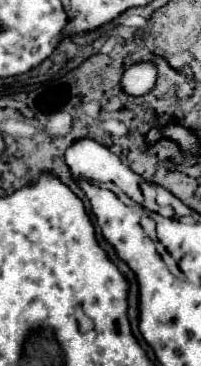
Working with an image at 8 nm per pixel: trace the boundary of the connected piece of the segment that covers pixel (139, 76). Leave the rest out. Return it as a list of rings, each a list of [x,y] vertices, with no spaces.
[[[150,62],[134,64],[122,76],[122,88],[132,96],[142,96],[142,94],[150,92],[150,88],[154,88],[154,84],[156,84],[156,68]]]

